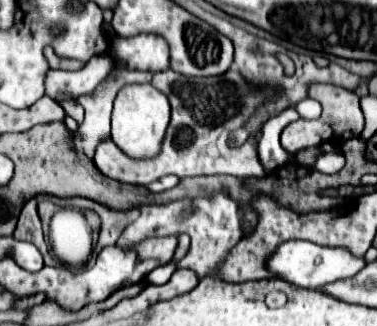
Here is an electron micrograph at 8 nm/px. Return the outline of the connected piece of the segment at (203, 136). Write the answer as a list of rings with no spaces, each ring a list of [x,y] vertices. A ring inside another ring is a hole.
[[[171,68],[155,72],[151,84],[167,94],[171,104],[171,120],[161,142],[161,150],[153,158],[133,160],[113,140],[101,140],[95,150],[95,166],[109,178],[123,184],[149,186],[161,176],[175,174],[179,178],[199,176],[199,174],[231,174],[231,176],[263,176],[265,168],[257,156],[257,140],[249,138],[239,148],[227,146],[227,136],[241,128],[257,108],[273,98],[273,88],[255,88],[247,86],[247,80],[239,74],[237,68],[229,68],[221,76],[193,78],[173,72]]]

